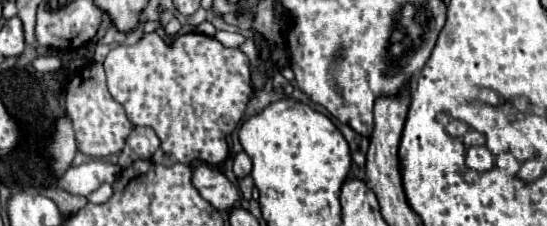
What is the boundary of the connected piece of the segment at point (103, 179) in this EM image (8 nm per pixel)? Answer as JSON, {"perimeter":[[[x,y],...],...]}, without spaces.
{"perimeter":[[[94,159],[88,163],[82,163],[78,167],[70,167],[62,179],[60,187],[72,195],[90,195],[94,189],[98,189],[102,183],[114,183],[114,179],[120,175],[122,167],[116,163]]]}

